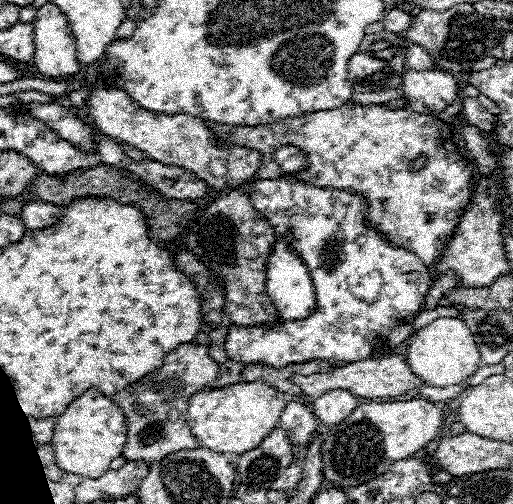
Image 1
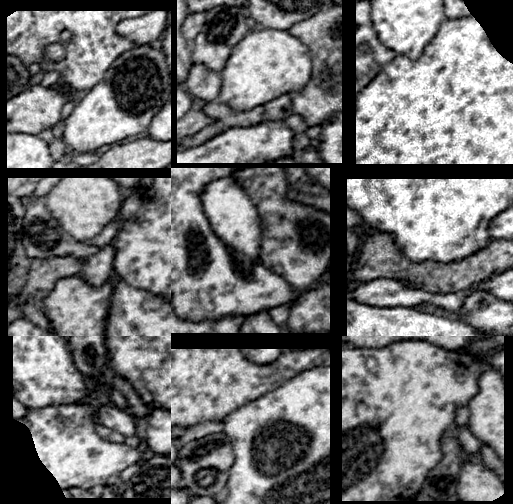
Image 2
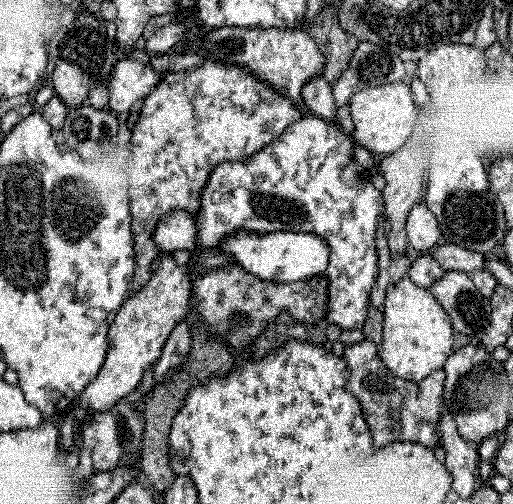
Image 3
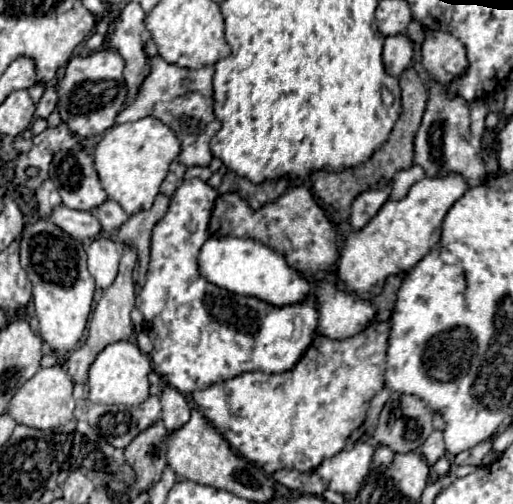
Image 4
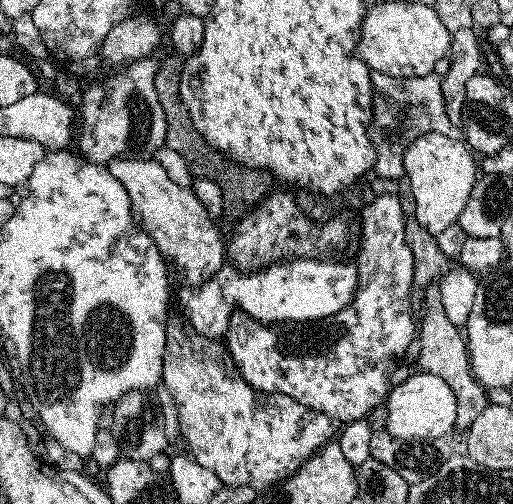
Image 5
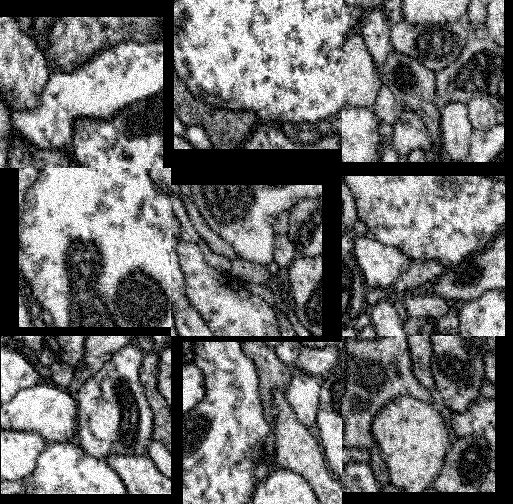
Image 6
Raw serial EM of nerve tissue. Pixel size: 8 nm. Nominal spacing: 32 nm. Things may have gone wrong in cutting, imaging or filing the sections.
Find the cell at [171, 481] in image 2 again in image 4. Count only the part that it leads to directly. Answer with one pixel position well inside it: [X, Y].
[383, 457]

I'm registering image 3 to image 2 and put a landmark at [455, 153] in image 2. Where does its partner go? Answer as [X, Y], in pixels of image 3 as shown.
[261, 461]

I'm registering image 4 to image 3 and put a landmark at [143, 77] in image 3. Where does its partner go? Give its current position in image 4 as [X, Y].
[334, 475]

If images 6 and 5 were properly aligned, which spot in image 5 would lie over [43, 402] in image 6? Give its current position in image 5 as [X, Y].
[43, 110]

